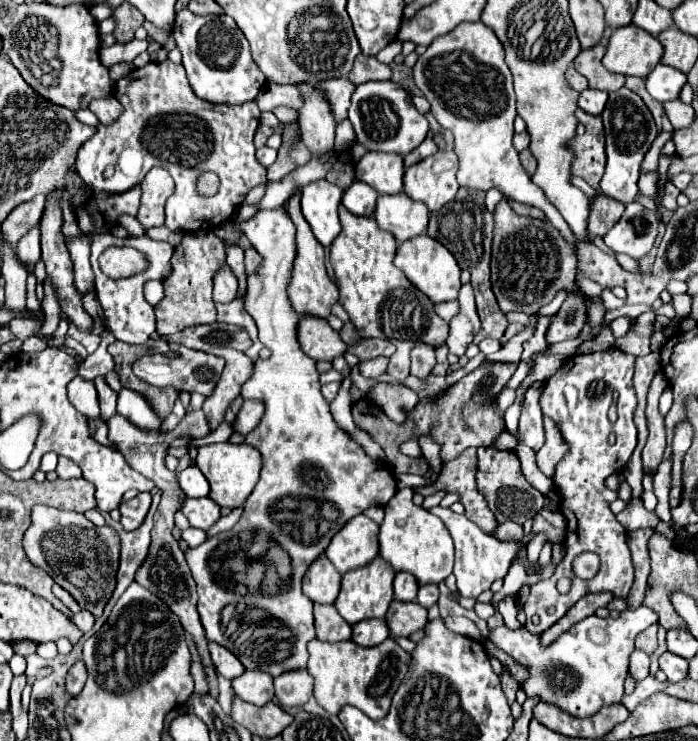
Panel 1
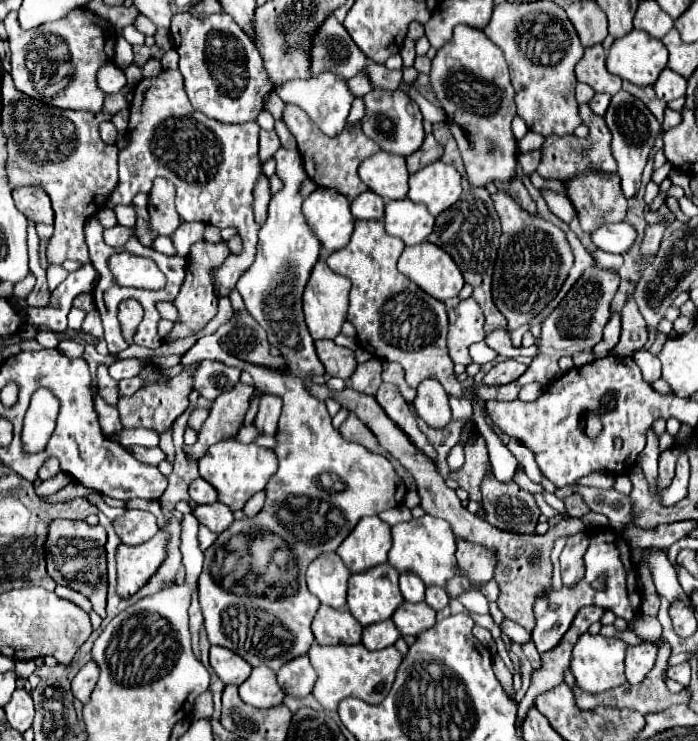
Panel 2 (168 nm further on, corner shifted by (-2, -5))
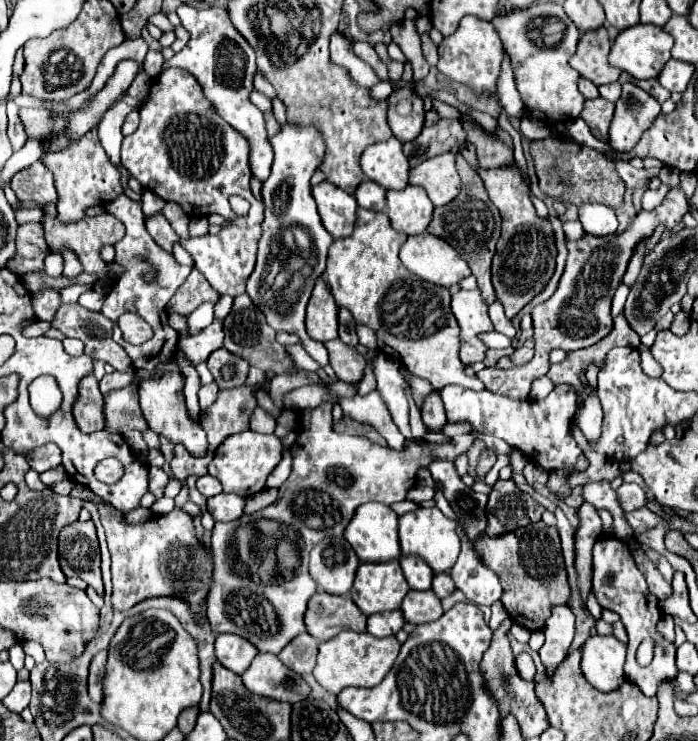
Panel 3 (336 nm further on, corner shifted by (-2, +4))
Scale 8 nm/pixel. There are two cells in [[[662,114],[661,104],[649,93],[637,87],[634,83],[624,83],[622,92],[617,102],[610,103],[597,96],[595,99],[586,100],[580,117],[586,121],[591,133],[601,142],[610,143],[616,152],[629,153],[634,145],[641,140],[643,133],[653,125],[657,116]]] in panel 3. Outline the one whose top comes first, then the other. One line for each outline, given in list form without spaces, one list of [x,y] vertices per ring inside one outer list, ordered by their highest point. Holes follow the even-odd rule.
[[[624,83],[615,104],[609,143],[616,152],[629,153],[643,133],[662,114],[661,104],[634,83]]]
[[[597,96],[595,99],[586,100],[580,117],[586,121],[591,133],[601,142],[608,143],[609,129],[614,117],[615,104]]]

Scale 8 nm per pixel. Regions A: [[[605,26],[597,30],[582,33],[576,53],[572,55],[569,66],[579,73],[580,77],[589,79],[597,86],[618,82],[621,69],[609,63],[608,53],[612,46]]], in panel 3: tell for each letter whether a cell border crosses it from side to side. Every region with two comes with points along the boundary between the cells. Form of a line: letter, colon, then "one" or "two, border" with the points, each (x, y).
A: one

